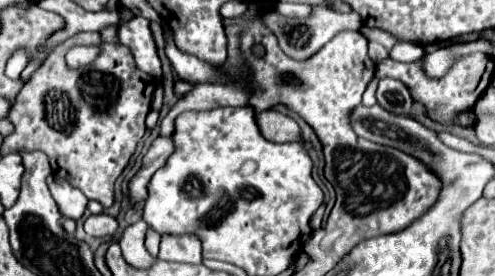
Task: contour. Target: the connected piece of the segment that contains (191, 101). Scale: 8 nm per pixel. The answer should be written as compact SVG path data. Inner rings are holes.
M195 85L185 99L177 101L171 111L161 121L161 137L169 137L173 133L173 121L183 111L211 111L217 107L241 107L247 105L249 93L239 87L229 85Z

